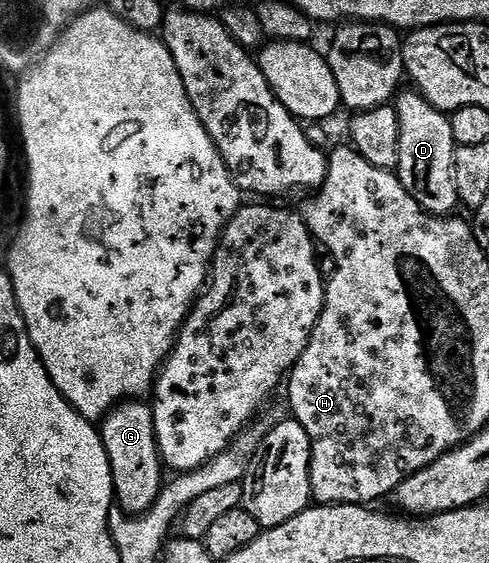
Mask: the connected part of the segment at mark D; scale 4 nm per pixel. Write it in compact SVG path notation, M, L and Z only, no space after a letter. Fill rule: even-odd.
M415 90L401 91L395 97L394 107L398 114L400 133L398 134L398 162L395 171L400 177L402 186L418 202L422 210L432 216L451 217L458 208L460 199L454 186L452 167L454 154L458 147L454 130L450 130L450 119L439 112L433 104Z

